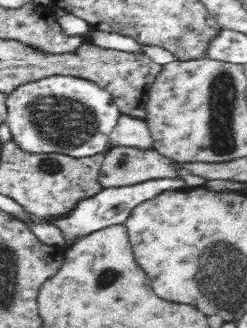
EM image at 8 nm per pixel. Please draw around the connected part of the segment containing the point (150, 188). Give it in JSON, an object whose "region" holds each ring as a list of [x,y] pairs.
{"region":[[[155,178],[155,180],[139,182],[139,184],[133,184],[133,186],[105,188],[99,194],[95,194],[93,198],[81,200],[79,206],[69,216],[63,216],[63,218],[57,218],[57,220],[49,220],[49,224],[61,228],[67,240],[75,238],[75,236],[89,236],[91,232],[107,228],[111,224],[125,224],[135,206],[139,206],[139,204],[143,204],[147,200],[153,200],[153,198],[157,198],[159,194],[163,194],[167,190],[179,190],[179,188],[187,188],[183,178],[181,180],[177,180],[177,178]]]}

